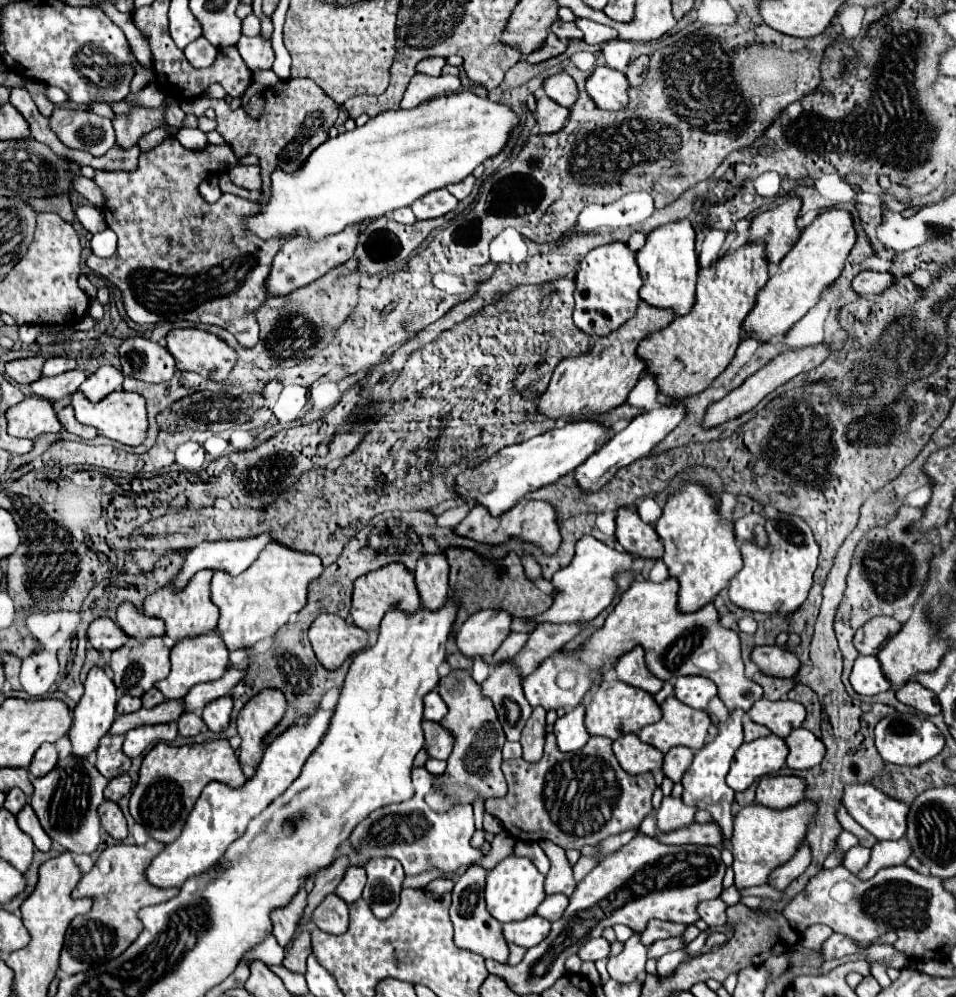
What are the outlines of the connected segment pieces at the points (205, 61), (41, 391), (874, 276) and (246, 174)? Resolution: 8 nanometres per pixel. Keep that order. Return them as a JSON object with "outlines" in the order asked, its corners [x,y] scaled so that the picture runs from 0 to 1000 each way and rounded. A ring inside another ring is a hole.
{"outlines":[[[[208,37],[194,47],[194,57],[202,67],[219,67],[227,57],[227,49],[214,37]]],[[[76,370],[76,372],[68,372],[64,376],[58,376],[58,378],[43,378],[41,382],[37,382],[32,386],[35,394],[45,398],[45,400],[51,400],[51,402],[60,402],[60,400],[66,400],[74,394],[81,392],[81,388],[91,380],[91,374],[85,372],[85,370]]],[[[903,272],[892,280],[892,290],[901,296],[919,296],[934,286],[936,286],[936,278],[932,274]]],[[[256,165],[256,168],[244,168],[240,172],[242,182],[248,188],[260,190],[260,192],[273,192],[273,176],[271,176],[271,165]]]]}

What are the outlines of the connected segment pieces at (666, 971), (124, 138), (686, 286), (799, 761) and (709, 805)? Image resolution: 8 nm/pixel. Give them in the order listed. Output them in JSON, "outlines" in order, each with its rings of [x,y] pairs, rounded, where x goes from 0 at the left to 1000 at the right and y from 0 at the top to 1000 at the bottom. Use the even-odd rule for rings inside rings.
{"outlines":[[[[710,952],[708,956],[700,956],[700,958],[694,958],[689,964],[687,964],[687,978],[694,982],[694,980],[700,980],[706,976],[708,968],[712,966],[712,962],[717,960],[717,952]]],[[[137,105],[135,115],[122,115],[118,119],[118,127],[124,127],[122,145],[129,149],[135,149],[135,147],[143,145],[152,133],[168,127],[173,123],[173,119],[166,113],[168,113],[168,109],[152,109],[152,107]]],[[[721,222],[704,226],[691,226],[677,236],[675,248],[666,254],[666,266],[671,270],[671,300],[687,310],[702,310],[706,318],[719,316],[727,304],[729,284],[729,256],[727,256],[727,234]]],[[[840,729],[829,731],[827,737],[821,741],[821,747],[825,751],[821,767],[825,771],[848,771],[857,767],[863,757],[861,745]]],[[[769,711],[763,715],[763,719],[750,727],[750,735],[748,735],[748,741],[742,743],[735,751],[727,753],[725,757],[725,765],[723,769],[717,773],[712,785],[717,789],[714,793],[714,803],[717,807],[723,807],[723,809],[733,809],[733,811],[740,811],[748,825],[752,827],[754,836],[756,836],[756,842],[763,844],[765,842],[765,827],[767,827],[767,819],[765,819],[765,805],[767,805],[767,793],[760,789],[758,785],[758,779],[760,779],[760,773],[763,773],[763,767],[765,767],[765,761],[769,757],[769,753],[777,747],[777,727],[775,727],[775,721],[777,721],[777,713],[775,711]]]]}

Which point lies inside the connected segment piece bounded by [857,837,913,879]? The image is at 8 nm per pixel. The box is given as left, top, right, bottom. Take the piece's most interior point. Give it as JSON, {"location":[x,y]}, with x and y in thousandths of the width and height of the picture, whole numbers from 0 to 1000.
{"location":[927,856]}

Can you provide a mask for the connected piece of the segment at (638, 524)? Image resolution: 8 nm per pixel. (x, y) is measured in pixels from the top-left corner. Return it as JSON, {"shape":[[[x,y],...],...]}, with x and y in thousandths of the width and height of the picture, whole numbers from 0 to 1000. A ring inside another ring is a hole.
{"shape":[[[658,509],[645,511],[643,539],[647,547],[662,559],[671,559],[671,561],[691,561],[694,559],[694,547],[685,531],[673,525],[671,519]]]}

